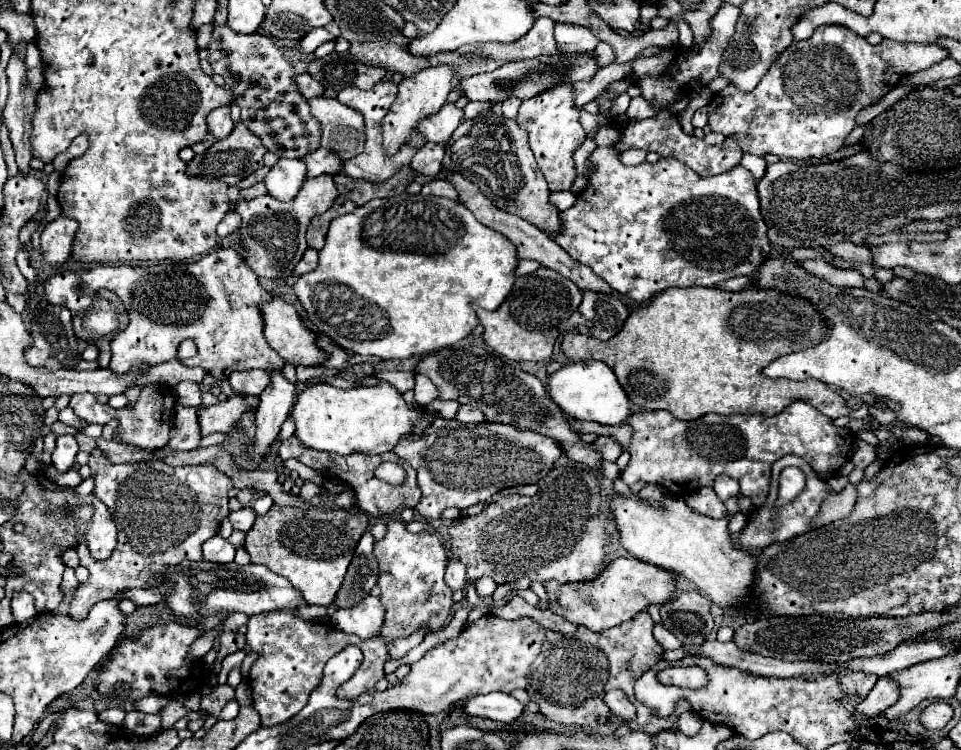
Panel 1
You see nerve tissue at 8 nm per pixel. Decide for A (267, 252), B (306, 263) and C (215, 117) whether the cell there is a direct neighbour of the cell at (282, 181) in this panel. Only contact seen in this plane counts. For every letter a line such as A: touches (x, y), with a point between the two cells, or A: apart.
A: touches (291, 198)
B: apart
C: apart

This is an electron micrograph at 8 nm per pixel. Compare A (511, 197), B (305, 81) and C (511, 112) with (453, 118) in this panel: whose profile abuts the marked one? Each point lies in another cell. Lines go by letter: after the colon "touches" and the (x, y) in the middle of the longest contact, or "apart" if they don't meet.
A: touches (453, 131)
B: apart
C: apart

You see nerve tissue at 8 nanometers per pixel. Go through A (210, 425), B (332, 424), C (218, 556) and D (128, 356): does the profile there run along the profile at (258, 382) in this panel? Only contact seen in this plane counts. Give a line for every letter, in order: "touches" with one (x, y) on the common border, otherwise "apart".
A: touches (246, 396)
B: apart
C: apart
D: touches (245, 370)

